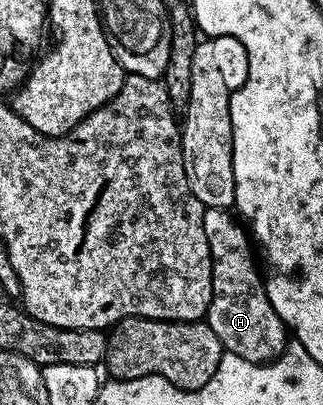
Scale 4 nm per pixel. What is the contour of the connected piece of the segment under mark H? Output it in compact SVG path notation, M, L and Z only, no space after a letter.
M209 208L204 212L204 232L208 236L208 248L214 261L212 264L212 296L214 299L210 301L210 310L205 316L205 321L210 323L212 332L216 332L216 336L229 353L240 356L246 362L269 364L286 349L288 331L286 325L280 320L280 316L276 316L266 295L263 275L258 275L258 266L254 263L253 256L250 255L251 235L247 227L245 230L230 213L229 209L212 210Z

